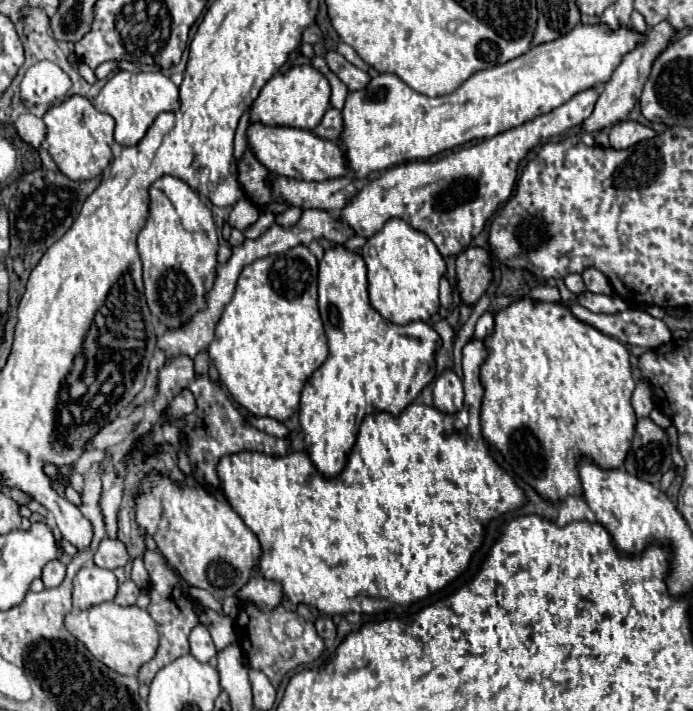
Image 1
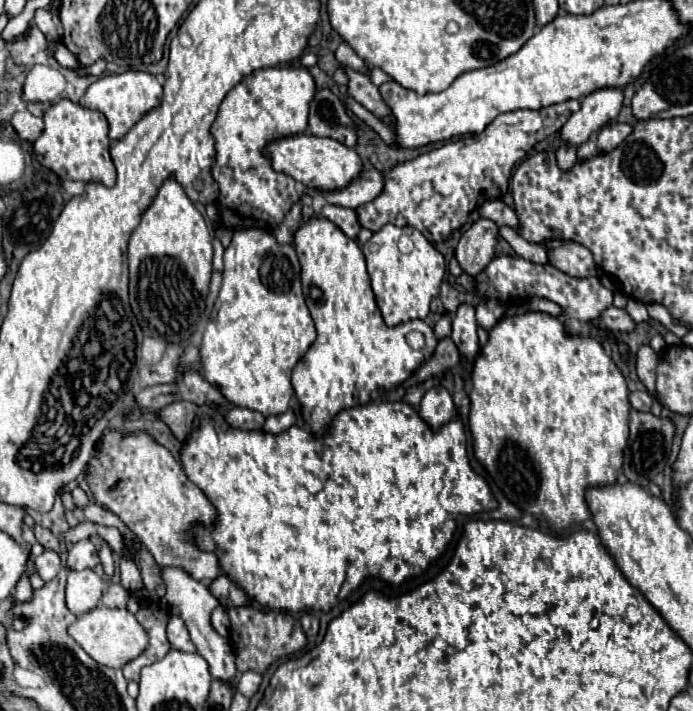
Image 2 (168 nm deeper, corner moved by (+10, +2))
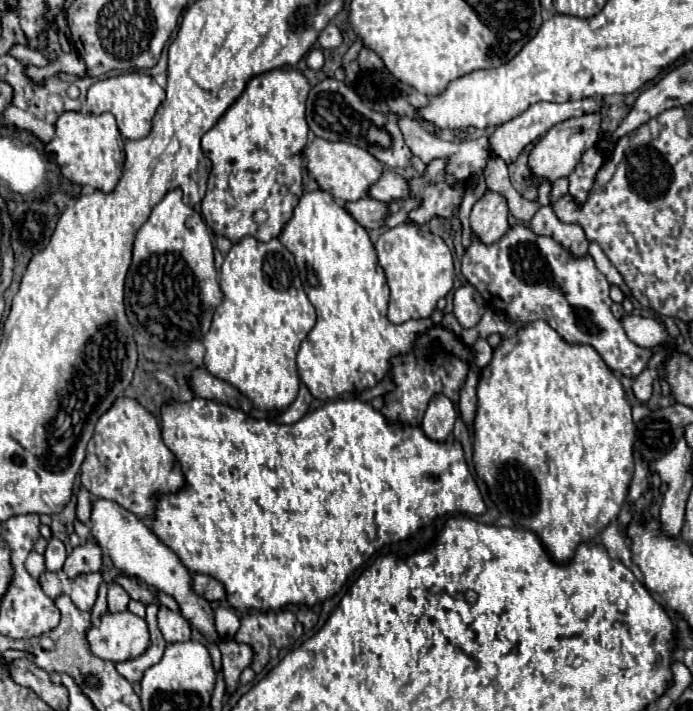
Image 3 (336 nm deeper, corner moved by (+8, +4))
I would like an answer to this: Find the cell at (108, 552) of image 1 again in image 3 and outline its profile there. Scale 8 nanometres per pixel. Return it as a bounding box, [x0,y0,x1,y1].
[64,541,102,579]

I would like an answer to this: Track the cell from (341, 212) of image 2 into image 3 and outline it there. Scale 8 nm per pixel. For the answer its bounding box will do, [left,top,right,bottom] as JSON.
[344,199,388,229]

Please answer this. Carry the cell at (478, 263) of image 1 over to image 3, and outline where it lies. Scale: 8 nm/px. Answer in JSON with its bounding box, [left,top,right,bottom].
[470,191,508,245]

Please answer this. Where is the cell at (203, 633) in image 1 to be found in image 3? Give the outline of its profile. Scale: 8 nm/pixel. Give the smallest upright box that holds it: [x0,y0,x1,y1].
[158,605,192,643]

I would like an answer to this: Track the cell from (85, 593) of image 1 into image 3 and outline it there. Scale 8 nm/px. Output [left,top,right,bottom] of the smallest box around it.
[70,573,102,611]

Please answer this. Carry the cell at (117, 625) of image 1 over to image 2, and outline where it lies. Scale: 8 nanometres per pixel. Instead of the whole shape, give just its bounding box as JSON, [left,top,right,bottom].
[70,607,148,669]

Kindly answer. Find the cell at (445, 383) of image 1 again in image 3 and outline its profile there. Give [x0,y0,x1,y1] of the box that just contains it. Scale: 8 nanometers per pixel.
[422,393,458,441]

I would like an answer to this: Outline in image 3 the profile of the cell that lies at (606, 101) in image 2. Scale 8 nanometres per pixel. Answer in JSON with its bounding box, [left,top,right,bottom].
[530,111,604,181]

